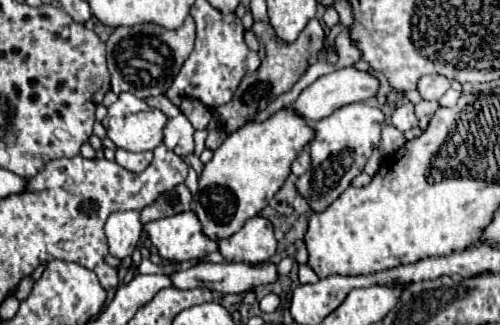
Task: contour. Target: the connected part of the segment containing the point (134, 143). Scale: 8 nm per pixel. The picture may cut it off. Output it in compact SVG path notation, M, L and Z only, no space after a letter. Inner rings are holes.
M120 93L118 101L108 107L108 115L102 119L102 125L116 147L126 151L152 151L162 143L162 129L166 125L166 115L146 105L144 99L138 99L132 93Z

